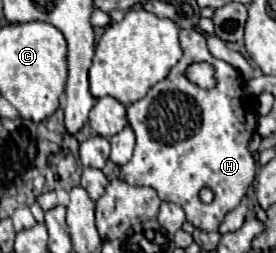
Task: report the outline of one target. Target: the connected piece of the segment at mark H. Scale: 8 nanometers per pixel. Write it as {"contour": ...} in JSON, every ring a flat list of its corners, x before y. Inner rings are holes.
{"contour":[[180,30,180,46,184,56,170,74,154,84,142,100,128,106,128,122,136,132,136,148,130,162,120,168,120,178,132,186,154,188,160,200,182,206,188,222,212,232,218,230,226,212,240,204,254,182,256,162,248,150,248,140,256,130,258,112,246,92,242,74,208,52,202,32],[192,62,210,62,214,66,218,78,216,88,202,90,182,76],[204,186,214,190,212,204,202,204,198,198]]}

